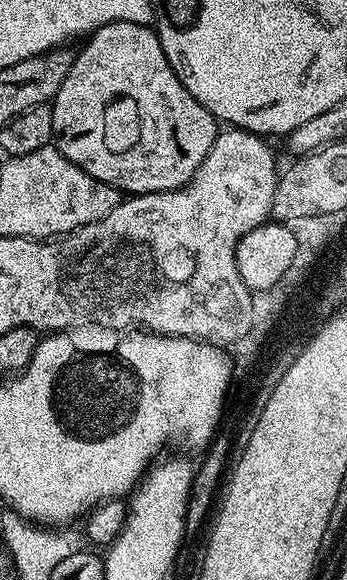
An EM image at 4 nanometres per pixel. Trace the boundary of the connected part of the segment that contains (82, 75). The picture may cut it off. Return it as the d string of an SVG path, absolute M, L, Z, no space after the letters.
M117 21L102 25L95 29L93 33L85 38L82 50L77 50L72 67L68 75L64 75L64 83L60 83L60 91L54 96L52 102L52 127L54 128L53 140L56 147L76 167L80 167L88 175L92 175L97 181L102 181L105 185L110 185L114 189L126 195L137 195L139 193L163 193L173 189L181 189L192 179L192 175L204 163L212 143L217 139L220 132L220 122L211 115L180 83L180 79L174 73L173 67L168 63L168 55L164 55L164 47L160 43L157 32L150 25L141 25L131 21Z

